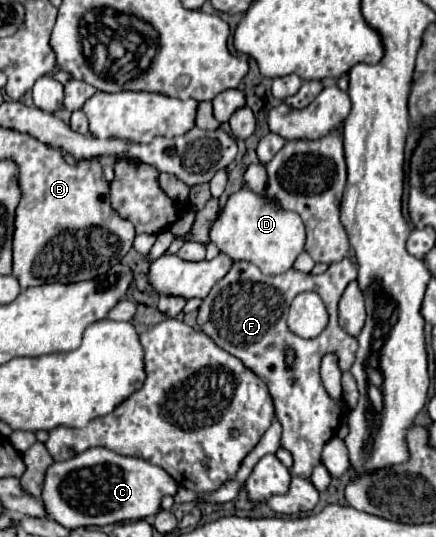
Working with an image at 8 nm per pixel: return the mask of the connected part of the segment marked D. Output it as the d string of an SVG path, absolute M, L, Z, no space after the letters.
M241 190L223 206L211 228L211 242L231 260L253 262L263 274L283 274L293 268L295 258L305 248L305 226L299 214L281 208L275 198L255 194L253 190Z

